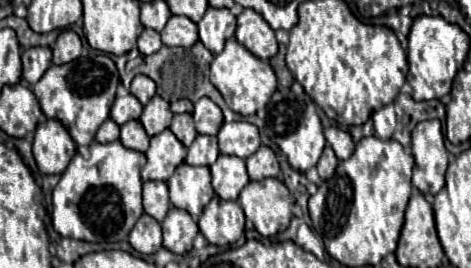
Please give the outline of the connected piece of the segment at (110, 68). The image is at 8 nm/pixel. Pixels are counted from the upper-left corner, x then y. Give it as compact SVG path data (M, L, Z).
M88 51L84 57L66 63L66 65L52 65L44 77L32 87L42 113L48 119L62 121L64 129L78 145L90 145L98 127L108 119L110 107L116 97L118 87L118 71L114 61L100 51Z

